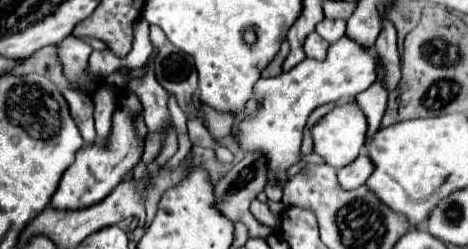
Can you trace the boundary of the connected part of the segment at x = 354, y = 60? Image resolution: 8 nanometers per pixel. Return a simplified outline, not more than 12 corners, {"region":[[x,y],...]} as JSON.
{"region":[[351,37],[325,61],[259,79],[233,139],[283,181],[301,155],[307,117],[377,79],[377,57]]}

